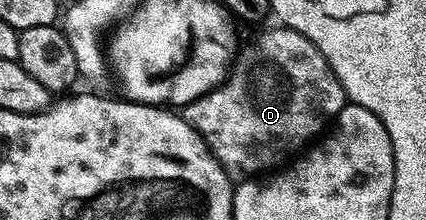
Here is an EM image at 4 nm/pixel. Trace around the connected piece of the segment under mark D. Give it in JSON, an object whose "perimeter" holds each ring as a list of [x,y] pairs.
{"perimeter":[[[274,27],[269,29],[268,32],[261,33],[248,48],[240,47],[229,69],[229,75],[223,83],[219,87],[214,88],[212,92],[206,92],[204,96],[197,98],[192,104],[186,105],[181,112],[183,119],[189,121],[195,127],[196,132],[203,135],[207,149],[219,159],[220,164],[227,171],[227,175],[232,178],[255,178],[260,174],[267,174],[272,170],[278,169],[288,159],[286,156],[290,152],[296,151],[295,153],[298,153],[304,146],[310,145],[328,127],[329,122],[334,121],[344,104],[348,103],[347,95],[341,86],[341,82],[335,77],[333,70],[327,67],[327,59],[317,50],[317,46],[313,46],[313,42],[309,42],[309,38],[305,38],[300,32],[295,32],[291,28]]]}

